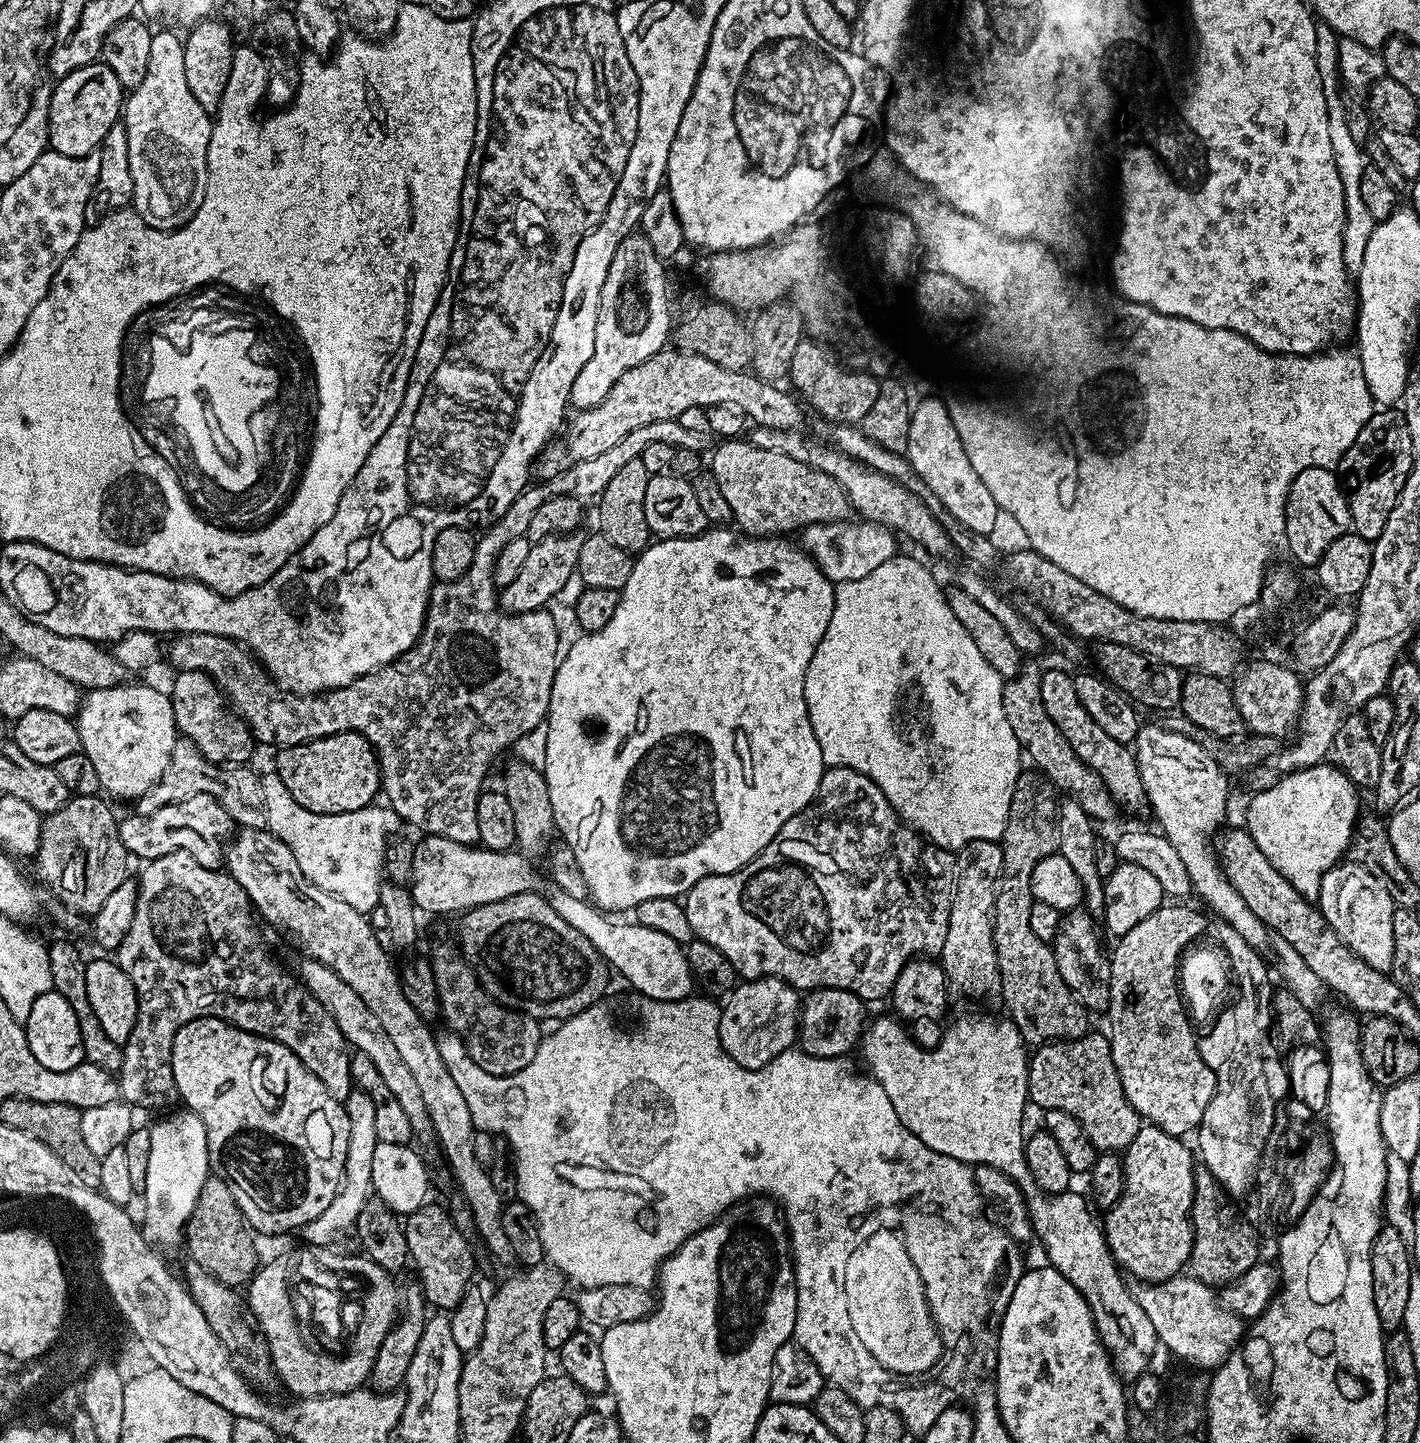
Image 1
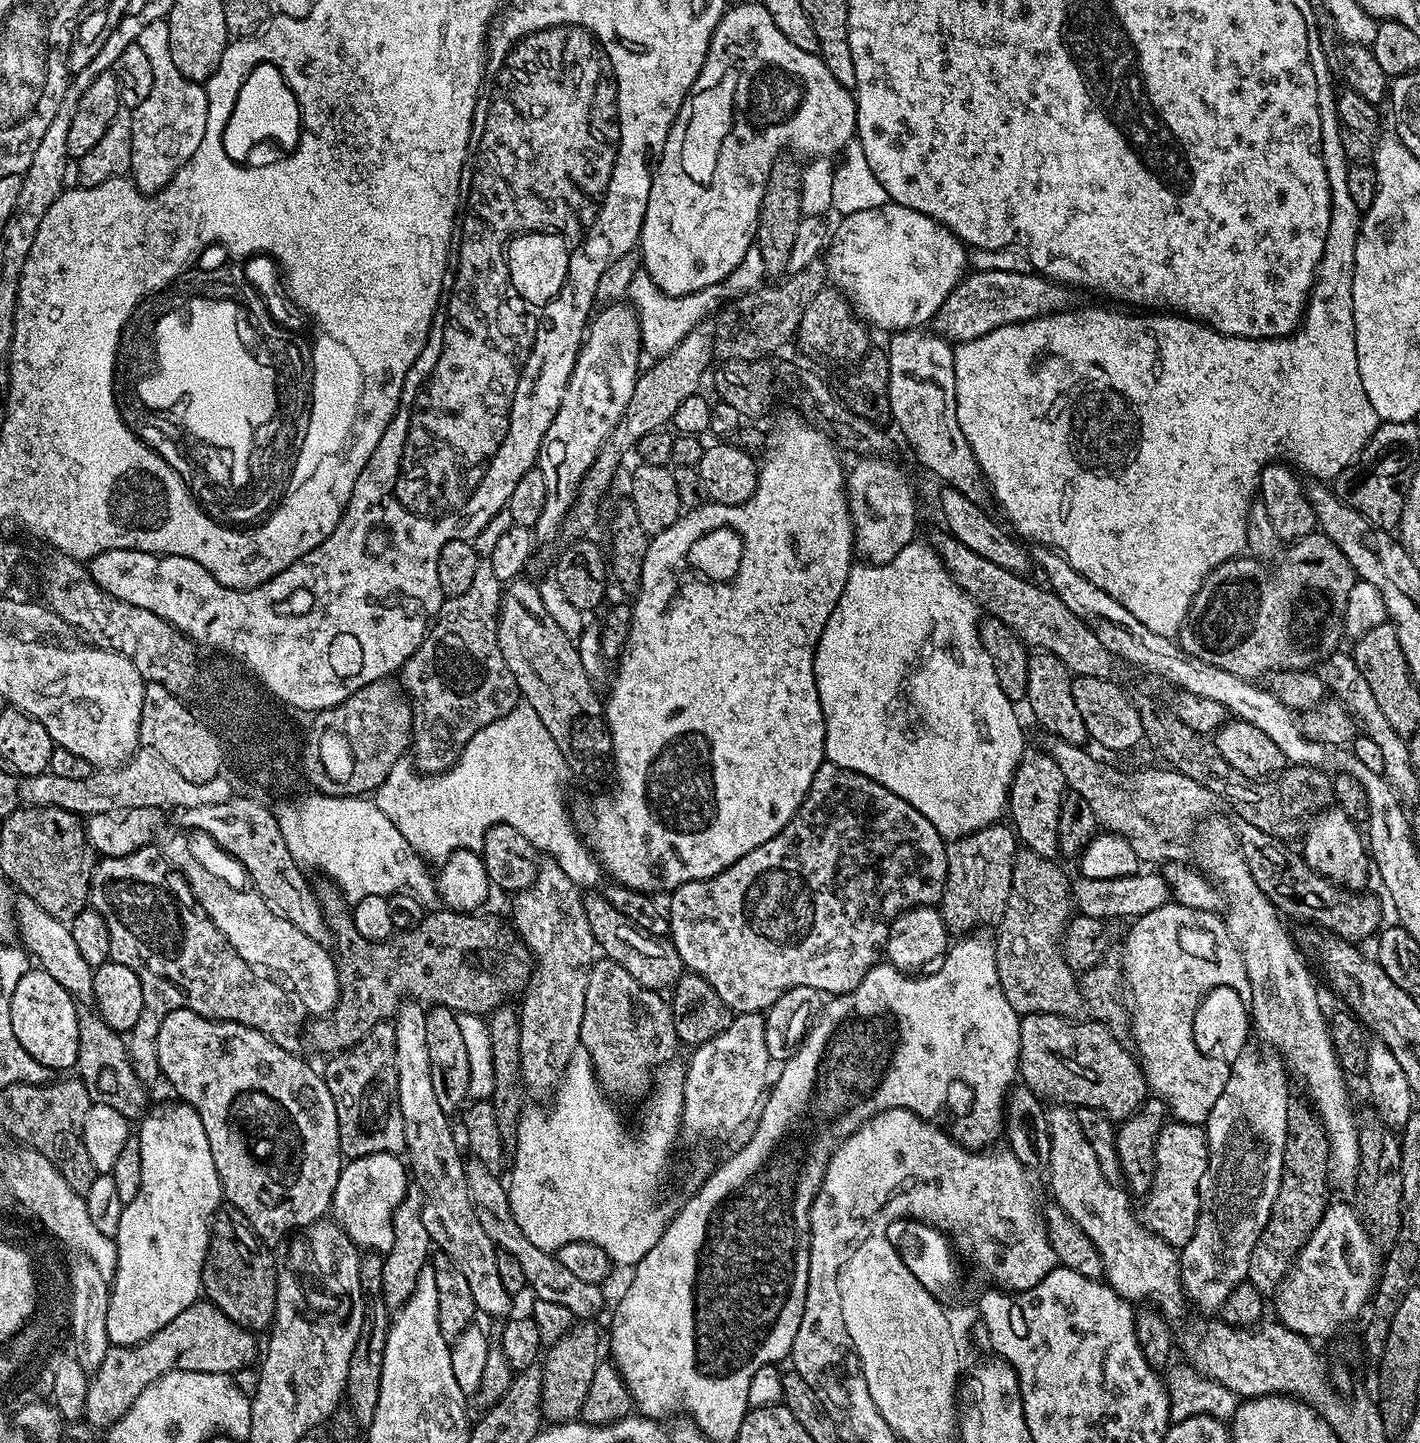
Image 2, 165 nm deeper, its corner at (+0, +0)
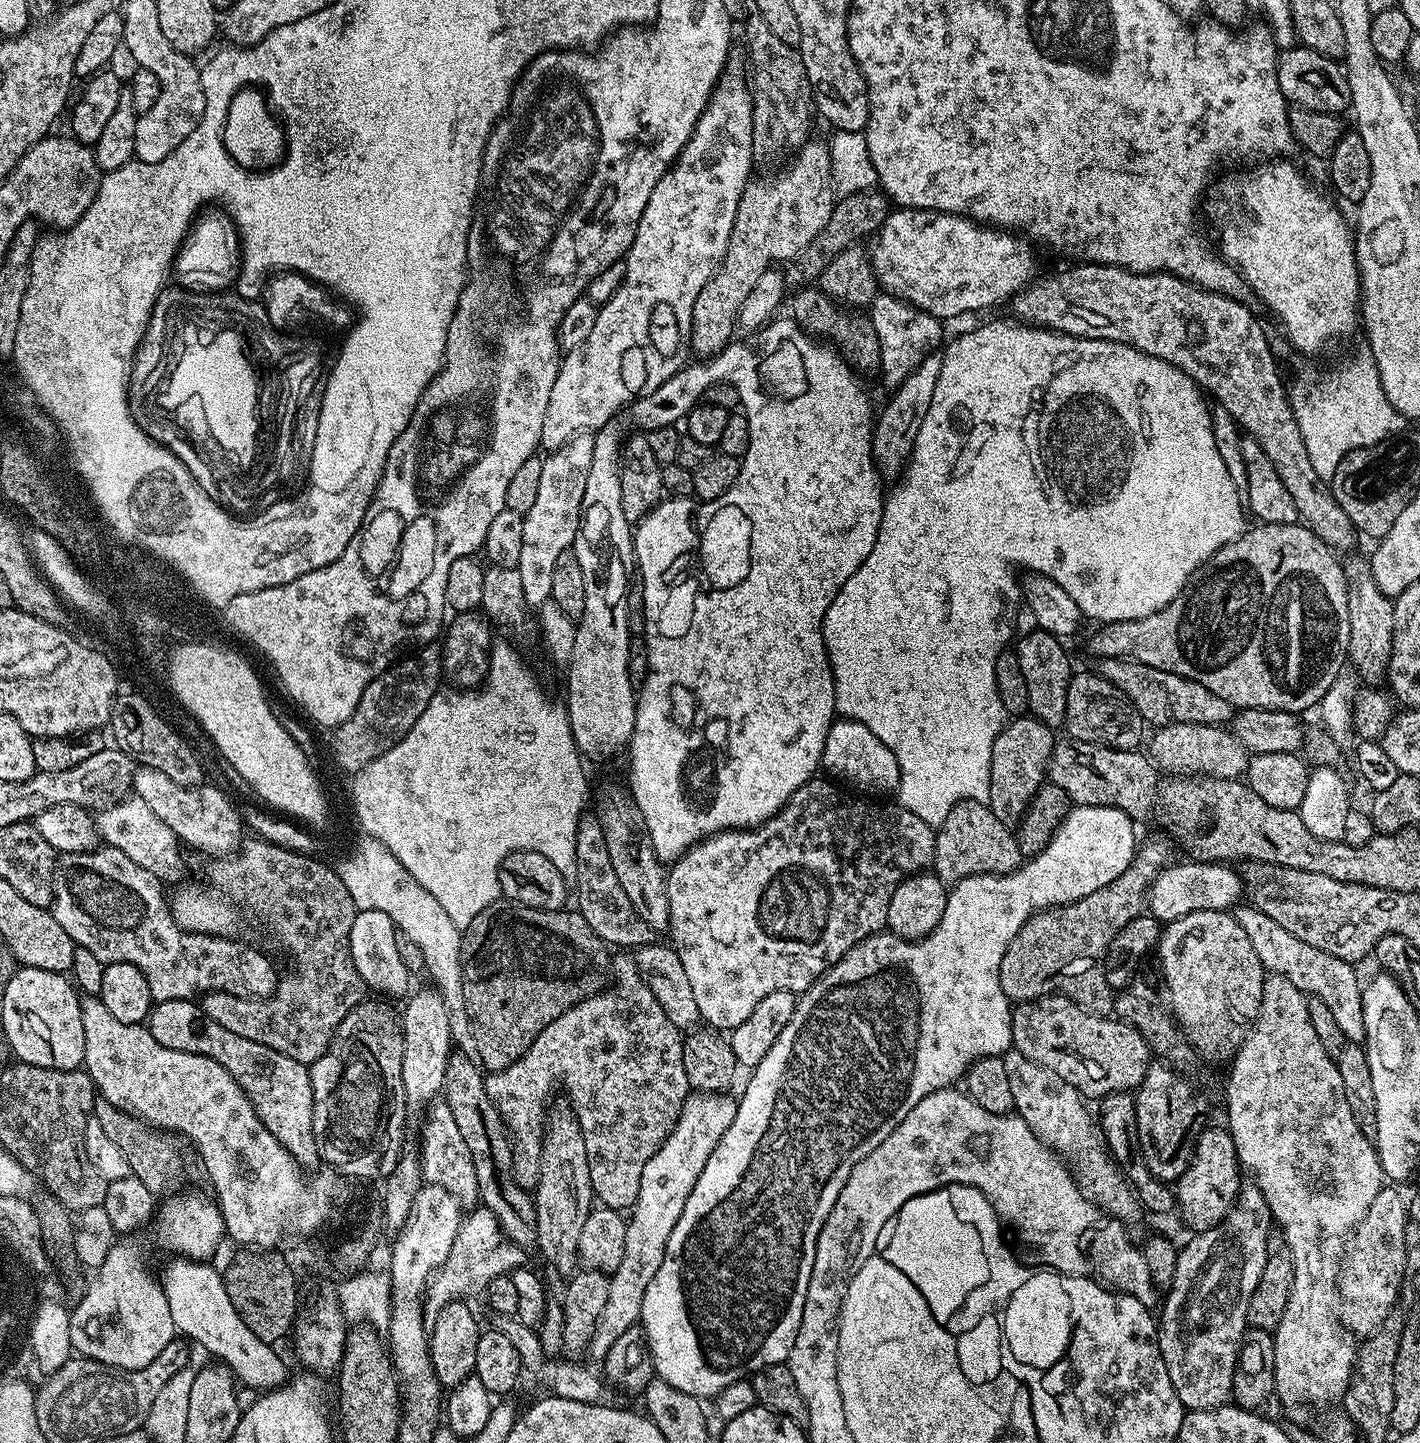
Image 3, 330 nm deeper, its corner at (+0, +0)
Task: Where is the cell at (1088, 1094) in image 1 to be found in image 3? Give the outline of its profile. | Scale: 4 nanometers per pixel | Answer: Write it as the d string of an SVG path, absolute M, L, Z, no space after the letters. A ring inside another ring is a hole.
M1059 994L1040 996L1036 1000L1026 1000L1013 1007L1012 1048L1026 1054L1030 1062L1038 1062L1054 1070L1058 1078L1070 1082L1070 1086L1074 1086L1088 1098L1103 1098L1112 1092L1132 1092L1139 1089L1150 1063L1148 1044L1133 1024L1126 1024L1119 1018L1096 1016L1093 1012L1078 1007L1070 997Z

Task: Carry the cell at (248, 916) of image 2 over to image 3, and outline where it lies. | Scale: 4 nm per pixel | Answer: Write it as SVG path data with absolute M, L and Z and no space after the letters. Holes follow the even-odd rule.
M125 798L120 803L99 809L95 817L100 839L107 847L122 850L126 858L138 862L142 870L150 870L150 874L154 874L165 885L176 886L185 879L180 841L177 840L174 830L170 830L170 826L166 826L166 822L162 822L162 818L158 818L158 814L154 814L150 806L146 806L146 802Z

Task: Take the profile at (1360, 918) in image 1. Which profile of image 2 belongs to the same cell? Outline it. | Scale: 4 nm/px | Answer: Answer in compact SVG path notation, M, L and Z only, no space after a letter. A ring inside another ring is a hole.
M1328 806L1323 812L1315 813L1312 823L1303 833L1303 840L1304 860L1318 874L1352 890L1365 887L1364 879L1367 878L1370 868L1370 853L1366 847L1366 840L1361 829L1339 806Z

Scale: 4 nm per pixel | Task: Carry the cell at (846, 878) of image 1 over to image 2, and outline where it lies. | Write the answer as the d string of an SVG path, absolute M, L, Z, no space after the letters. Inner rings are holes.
M823 763L818 766L814 774L814 782L810 782L810 790L806 798L800 804L800 809L794 814L790 823L782 831L770 838L762 846L750 850L738 862L734 862L726 870L722 870L717 876L711 876L709 880L695 880L689 884L682 884L671 893L666 915L668 917L668 930L672 945L678 950L685 969L696 972L722 998L722 1002L733 1014L742 1012L767 1013L769 1006L775 1002L786 990L794 990L798 986L810 986L821 994L839 994L841 992L853 992L866 978L866 974L881 959L884 943L888 941L890 926L906 910L911 908L927 908L939 905L944 887L946 886L946 874L948 873L948 849L944 837L934 830L934 826L910 802L898 798L886 786L858 774L854 770L846 770L842 766L834 766Z

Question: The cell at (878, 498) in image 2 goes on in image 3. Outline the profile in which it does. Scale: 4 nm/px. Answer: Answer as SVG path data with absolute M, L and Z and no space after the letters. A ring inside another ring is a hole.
M929 354L913 372L905 378L904 383L891 393L884 413L879 413L872 430L872 454L876 457L876 466L885 477L899 477L907 469L908 459L916 450L918 430L924 428L924 419L930 402L934 398L934 386L938 386L941 357Z

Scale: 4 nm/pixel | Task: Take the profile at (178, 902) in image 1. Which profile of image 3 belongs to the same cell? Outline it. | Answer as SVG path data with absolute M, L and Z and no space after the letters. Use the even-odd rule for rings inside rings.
M101 846L94 852L66 852L63 853L56 861L56 874L52 881L52 907L50 909L52 917L58 922L58 926L62 926L75 944L86 950L90 950L90 954L94 954L94 958L98 958L106 964L133 964L138 966L138 970L142 970L142 974L146 978L146 982L150 986L150 994L156 1004L161 1004L167 1000L192 1000L206 992L225 992L226 994L234 994L235 996L246 996L249 998L263 998L272 995L276 990L278 983L278 971L259 952L256 948L247 948L241 941L236 938L227 936L209 936L206 932L185 932L176 924L172 917L172 909L170 907L169 897L164 896L166 891L165 885L154 874L150 874L150 870L142 870L142 866L138 866L138 862L126 858L126 854L122 854L122 850Z

